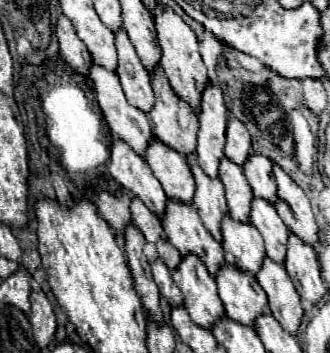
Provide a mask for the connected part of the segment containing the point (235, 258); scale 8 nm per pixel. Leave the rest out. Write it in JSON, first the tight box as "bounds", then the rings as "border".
{"bounds":[221,214,265,274],"border":[[[225,214],[221,220],[221,236],[227,264],[247,270],[249,274],[255,274],[261,268],[265,248],[261,234],[251,222],[237,222],[229,214]]]}

